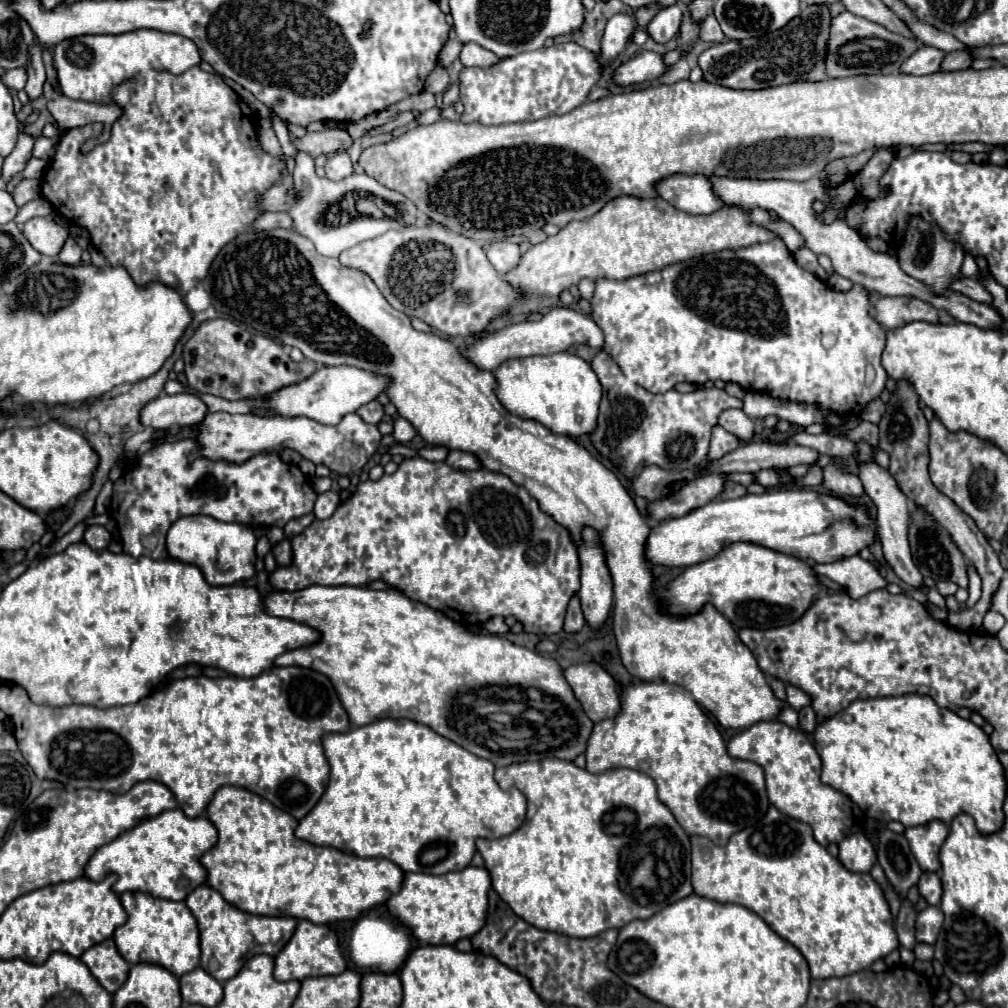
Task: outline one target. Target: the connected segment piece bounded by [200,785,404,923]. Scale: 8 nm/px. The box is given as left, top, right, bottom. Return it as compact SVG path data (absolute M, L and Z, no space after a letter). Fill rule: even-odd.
M224 785L216 791L206 809L208 819L218 829L218 843L200 861L208 869L208 885L234 907L254 915L290 915L312 923L332 923L356 919L364 911L384 905L392 893L400 891L404 871L388 859L362 859L334 847L318 847L294 835L298 819L274 807L268 799L242 787Z

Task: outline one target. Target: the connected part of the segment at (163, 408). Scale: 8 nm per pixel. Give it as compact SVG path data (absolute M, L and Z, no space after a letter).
M192 393L160 395L142 409L142 425L152 429L176 429L198 425L208 413L206 403Z

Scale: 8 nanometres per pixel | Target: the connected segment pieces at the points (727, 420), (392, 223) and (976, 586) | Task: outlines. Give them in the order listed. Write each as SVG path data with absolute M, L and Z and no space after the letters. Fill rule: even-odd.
M726 409L720 413L718 423L734 433L740 441L750 441L754 437L754 423L750 417L746 417L746 413L742 409Z
M300 151L298 157L296 157L296 165L294 165L294 171L292 171L292 189L290 189L290 199L288 199L288 209L286 209L288 217L292 217L292 229L304 237L308 237L314 247L318 249L318 253L326 255L326 257L338 257L344 249L348 247L354 247L356 243L360 241L366 241L366 239L374 239L378 235L382 235L384 231L388 231L390 227L402 227L402 225L418 225L418 223L432 223L422 211L418 211L418 207L406 199L404 195L400 195L398 191L390 191L386 189L384 185L380 185L376 179L368 177L366 173L352 173L350 177L346 177L344 181L330 181L326 177L318 177L316 171L314 171L314 159ZM356 191L362 191L362 193L372 193L388 203L392 203L394 207L398 205L400 207L400 213L402 213L402 223L398 219L374 219L374 217L354 217L350 223L346 225L340 225L340 227L332 227L332 225L326 225L322 221L322 217L326 215L326 211L336 203L340 201L346 193L356 193Z
M968 565L968 579L970 579L970 587L968 587L966 607L974 607L976 601L980 599L980 595L982 595L982 579L980 579L978 571L972 565Z

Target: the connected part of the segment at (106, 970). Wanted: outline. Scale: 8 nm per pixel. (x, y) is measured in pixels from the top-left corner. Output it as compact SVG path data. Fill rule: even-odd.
M106 939L90 947L80 959L108 993L114 993L128 979L130 963L120 955L114 939Z

